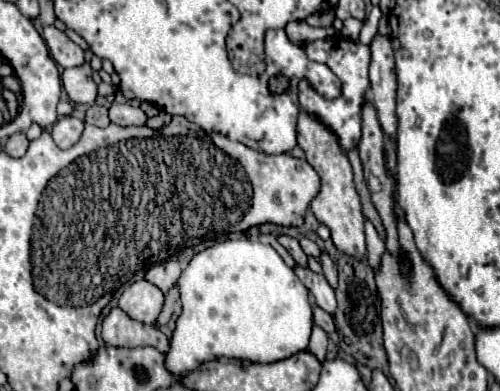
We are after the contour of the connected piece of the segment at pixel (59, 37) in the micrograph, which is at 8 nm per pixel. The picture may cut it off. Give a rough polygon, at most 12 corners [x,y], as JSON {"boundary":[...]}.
{"boundary":[[54,25],[42,29],[60,67],[84,63],[84,51]]}

